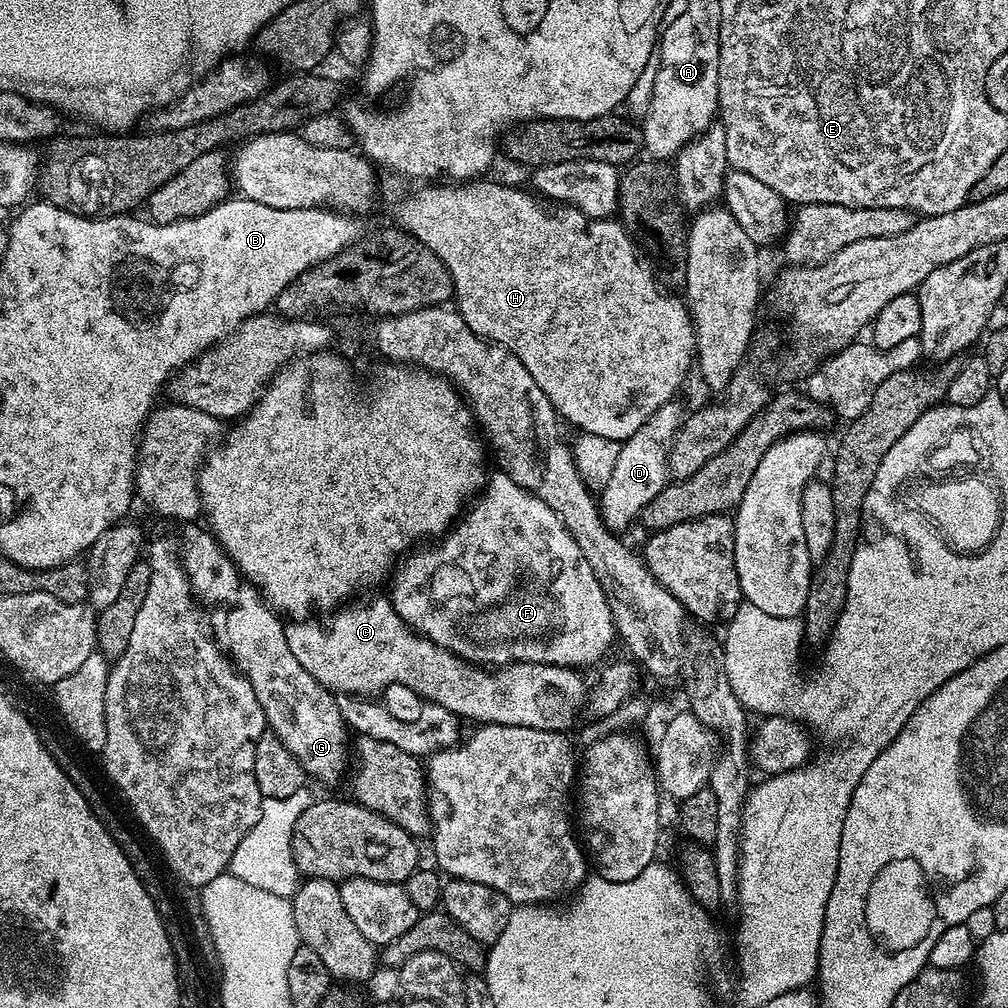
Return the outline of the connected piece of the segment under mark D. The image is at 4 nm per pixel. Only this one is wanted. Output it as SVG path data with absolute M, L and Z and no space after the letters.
M671 400L664 403L631 438L621 443L612 474L603 488L599 489L600 517L604 519L604 525L617 534L623 533L623 528L630 527L635 520L637 523L644 507L669 483L668 448L683 425L686 414L677 402Z

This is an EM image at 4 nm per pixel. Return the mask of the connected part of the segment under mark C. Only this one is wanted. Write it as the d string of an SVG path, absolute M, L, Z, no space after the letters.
M387 595L372 600L369 604L349 603L340 606L331 613L324 625L316 618L296 618L285 623L286 643L294 658L311 674L316 681L334 694L347 694L356 697L375 697L375 692L397 684L400 688L409 688L421 701L437 703L459 717L461 721L476 720L477 725L501 724L502 726L526 726L534 730L547 732L569 731L568 727L581 715L586 703L586 684L581 673L574 668L563 668L553 664L531 664L517 662L496 666L489 670L484 666L469 664L453 652L447 652L432 640L417 634L392 608Z

